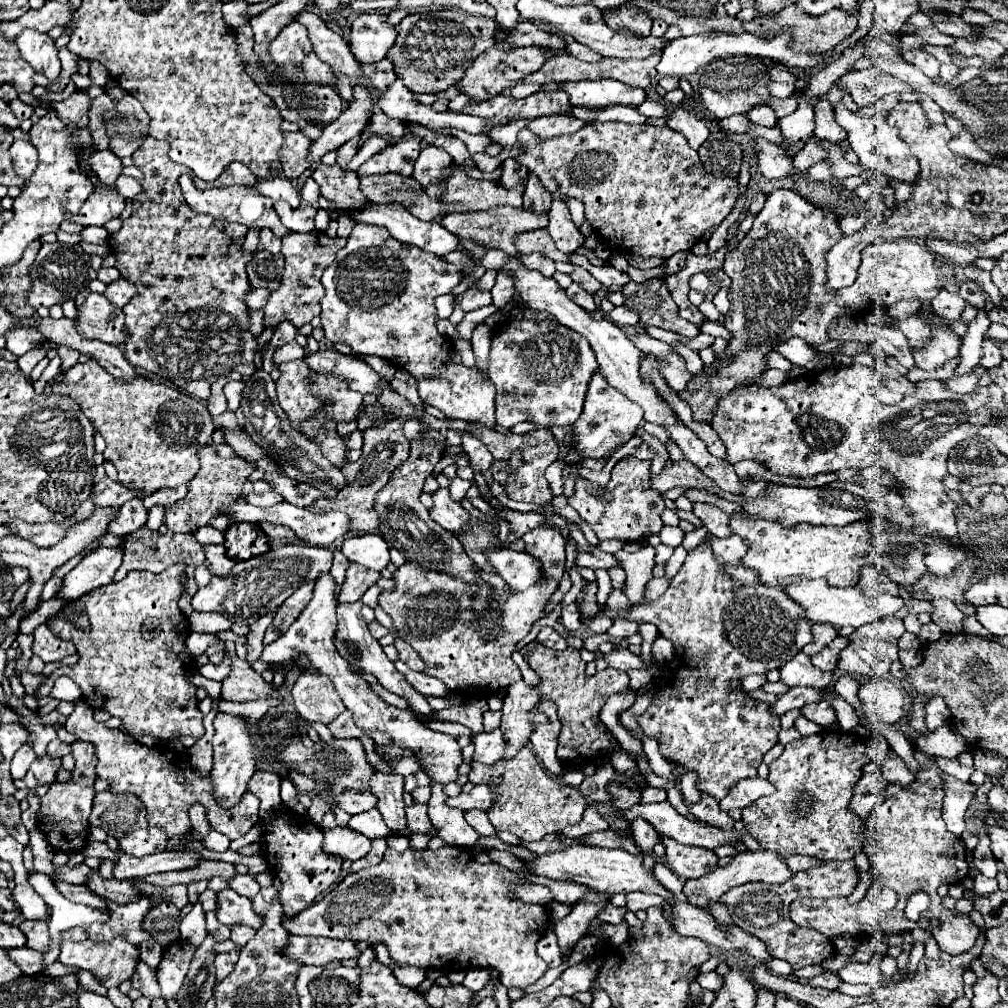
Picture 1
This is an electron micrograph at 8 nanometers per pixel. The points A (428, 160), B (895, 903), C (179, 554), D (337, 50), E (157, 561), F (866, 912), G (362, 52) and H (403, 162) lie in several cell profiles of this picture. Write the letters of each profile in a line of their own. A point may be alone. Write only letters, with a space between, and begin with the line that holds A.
A
B F
C E
D
G
H

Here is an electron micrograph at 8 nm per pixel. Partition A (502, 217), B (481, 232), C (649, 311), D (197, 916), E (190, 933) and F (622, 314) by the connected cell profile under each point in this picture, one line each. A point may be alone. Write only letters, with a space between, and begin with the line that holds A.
A B
C
D E
F

